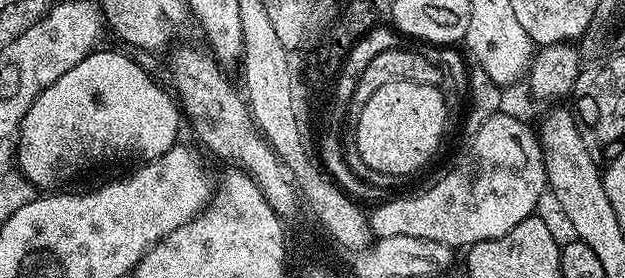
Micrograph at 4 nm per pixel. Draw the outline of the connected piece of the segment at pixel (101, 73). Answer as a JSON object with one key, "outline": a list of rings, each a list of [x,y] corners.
{"outline":[[[102,51],[91,52],[45,88],[22,120],[16,164],[39,189],[49,189],[46,187],[58,179],[76,175],[89,156],[94,160],[114,160],[122,155],[155,160],[179,139],[180,108],[175,97],[158,88],[157,82],[124,53]]]}

